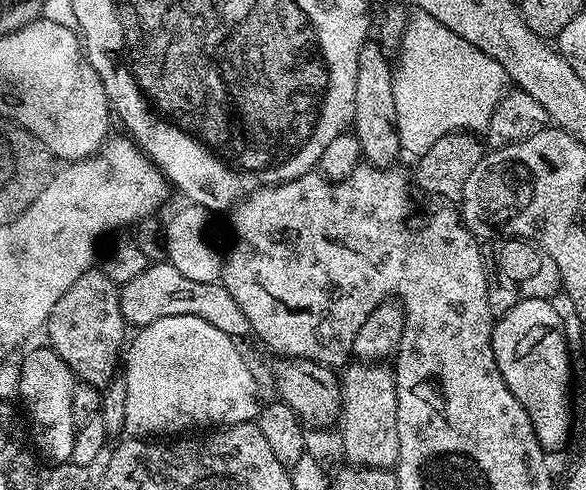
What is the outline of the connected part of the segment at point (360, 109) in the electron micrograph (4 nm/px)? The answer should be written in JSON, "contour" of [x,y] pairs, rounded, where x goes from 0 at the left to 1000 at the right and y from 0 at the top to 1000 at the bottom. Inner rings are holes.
{"contour":[[[625,86],[613,106],[613,147],[606,147],[606,229],[599,265],[616,298],[616,322],[631,339],[669,341],[677,320],[686,320],[677,231],[674,229],[672,137],[650,104],[652,88]],[[650,92],[650,94],[648,94]]]}

